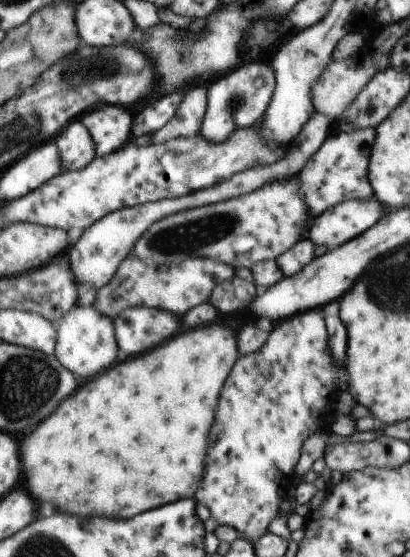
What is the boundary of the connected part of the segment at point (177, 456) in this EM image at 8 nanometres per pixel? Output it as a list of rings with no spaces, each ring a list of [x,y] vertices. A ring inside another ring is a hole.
[[[206,325],[205,329],[191,329],[191,331],[185,331],[185,335],[183,333],[175,335],[175,339],[165,341],[159,351],[153,351],[153,355],[139,355],[139,357],[131,357],[123,363],[117,363],[109,371],[91,379],[87,385],[79,387],[71,397],[67,397],[53,411],[53,415],[49,415],[43,423],[39,423],[39,427],[31,435],[27,435],[21,445],[23,471],[27,477],[31,495],[41,501],[53,501],[61,511],[71,513],[71,515],[83,515],[83,517],[85,515],[105,515],[105,517],[123,517],[123,519],[143,513],[147,509],[155,509],[155,507],[171,503],[171,501],[193,498],[199,487],[201,475],[203,475],[203,463],[205,463],[203,459],[205,459],[207,447],[209,447],[209,429],[215,419],[219,393],[221,393],[221,387],[227,381],[237,357],[239,357],[239,351],[237,351],[237,341],[235,341],[233,331],[227,327],[221,327],[221,325]]]

